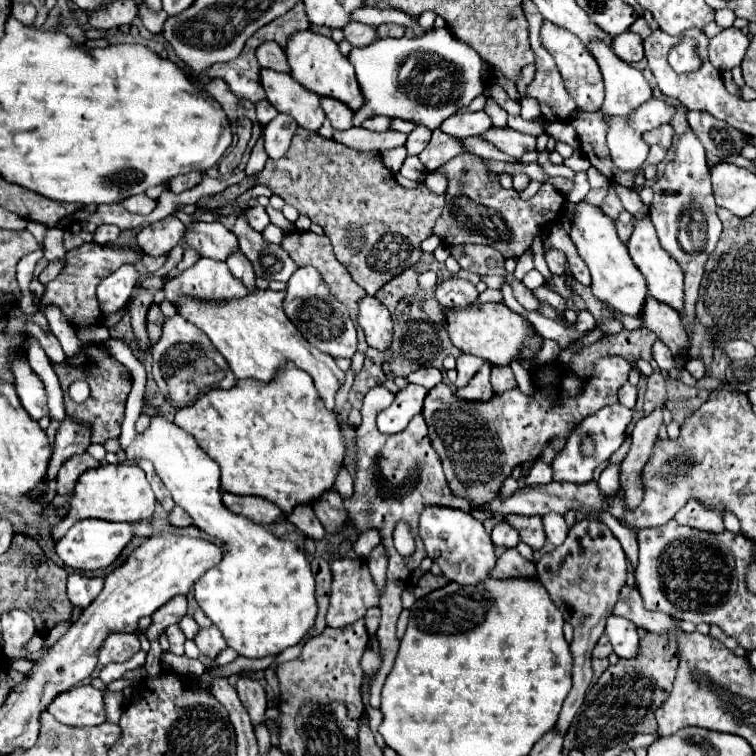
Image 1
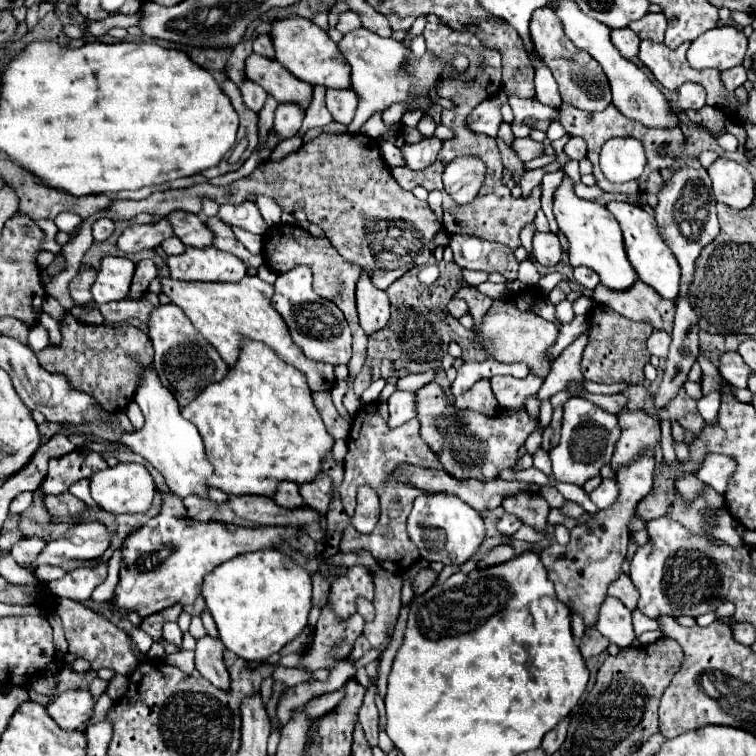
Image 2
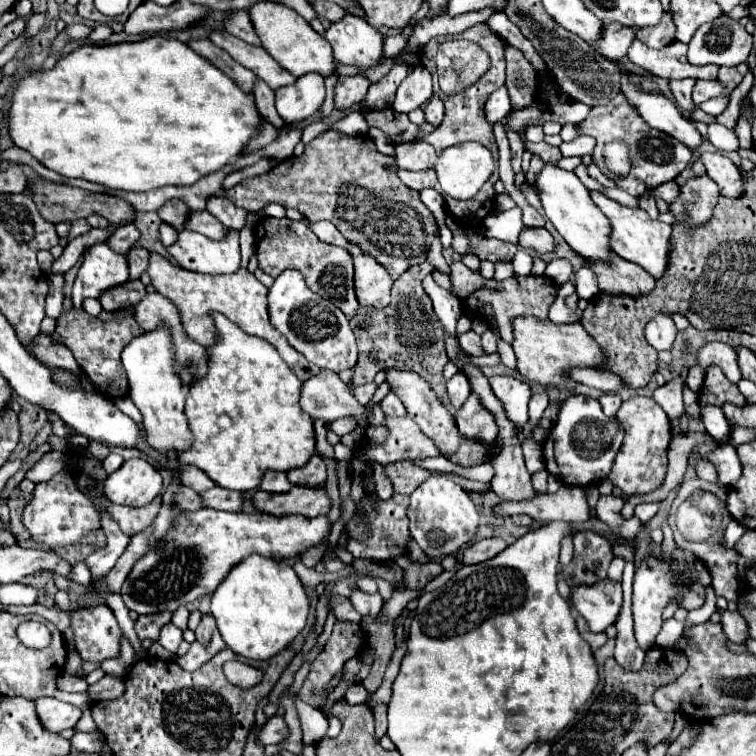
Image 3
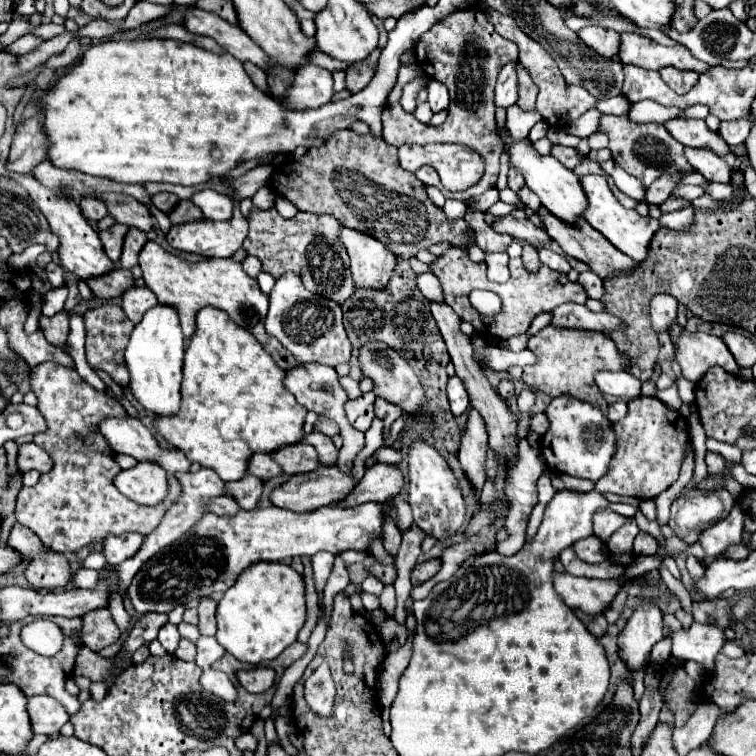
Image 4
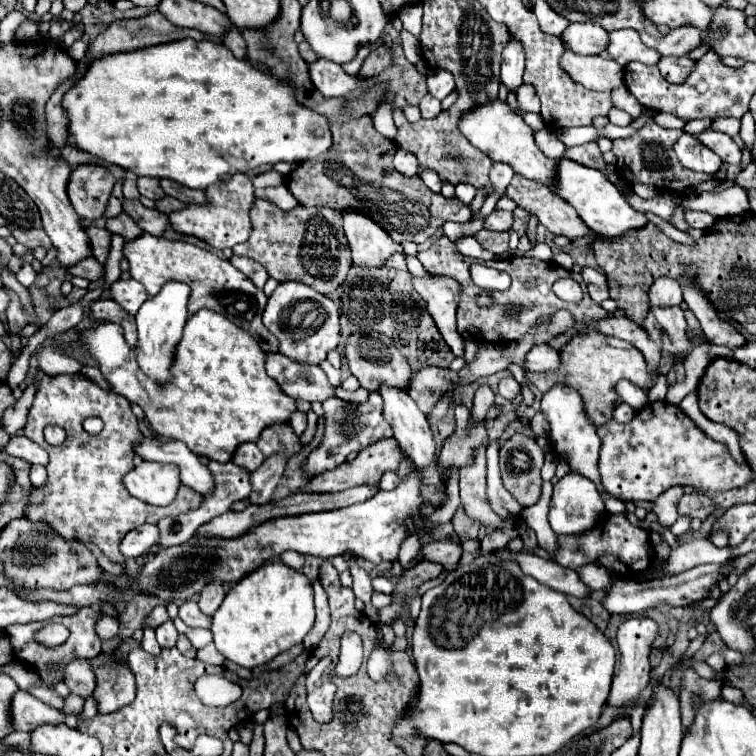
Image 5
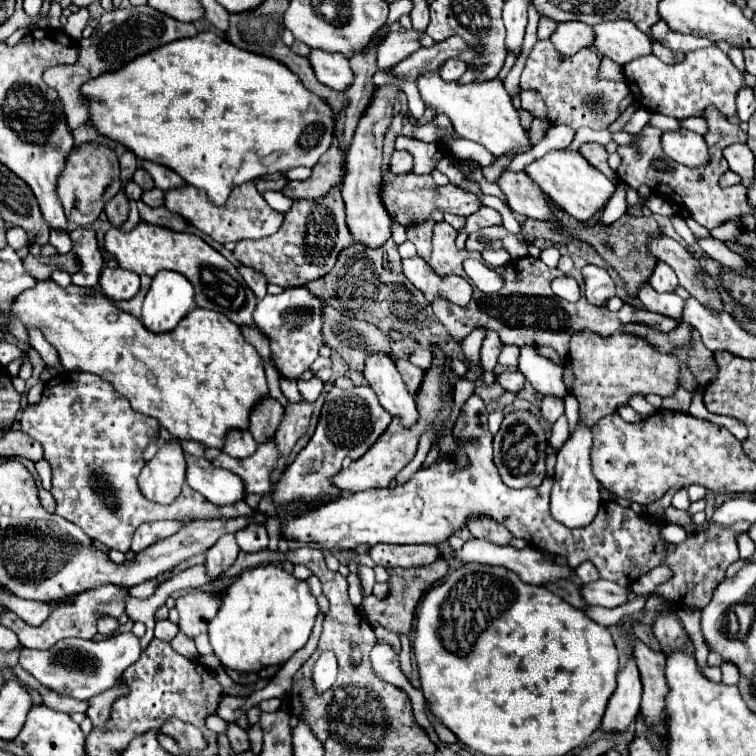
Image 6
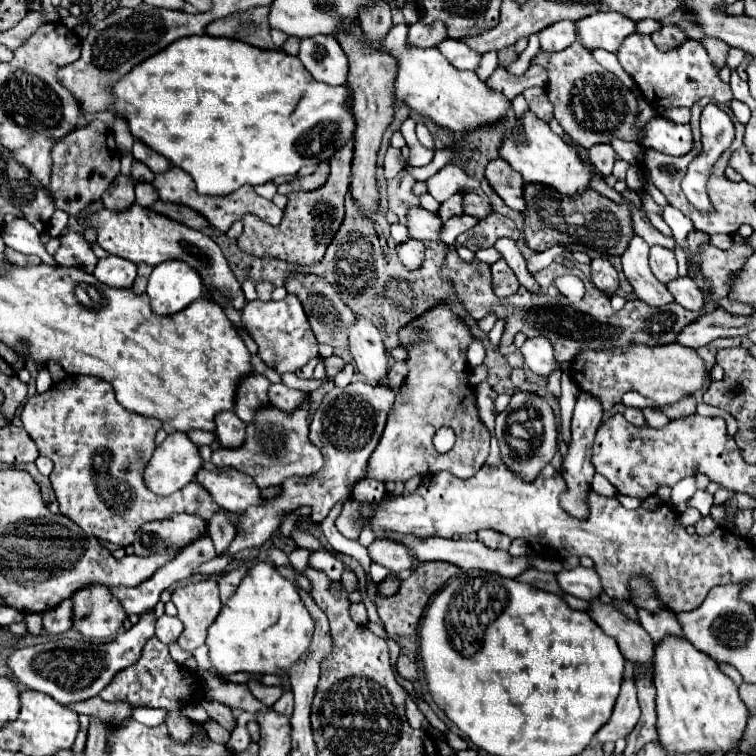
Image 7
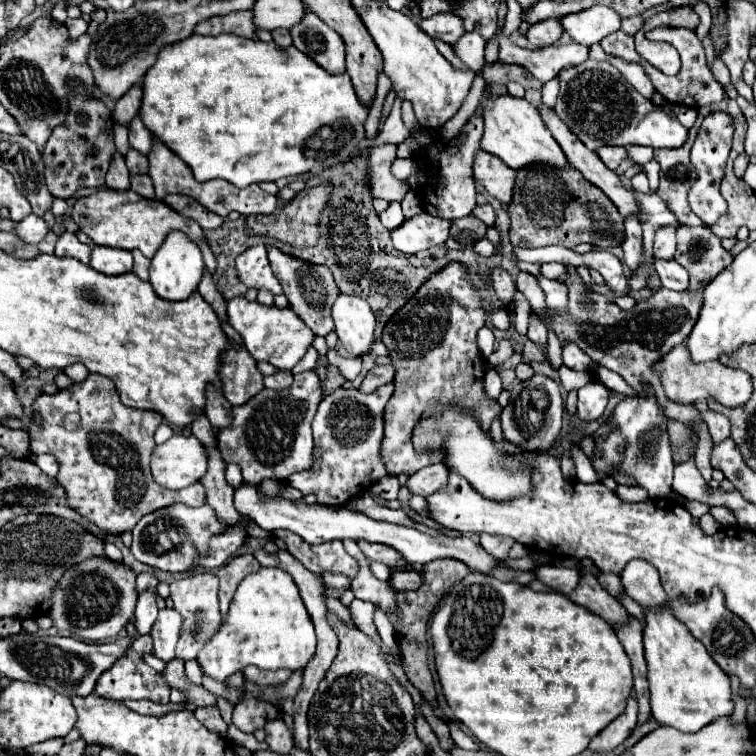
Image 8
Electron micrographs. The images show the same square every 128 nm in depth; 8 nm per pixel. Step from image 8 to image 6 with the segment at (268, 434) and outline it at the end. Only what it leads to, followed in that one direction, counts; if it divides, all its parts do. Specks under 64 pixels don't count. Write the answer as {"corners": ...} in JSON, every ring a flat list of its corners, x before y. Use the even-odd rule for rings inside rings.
{"corners":[[270,438,262,444,258,444,256,452,248,458,232,458,228,454,220,454,212,458,212,464,216,468,228,468,230,472,236,472,248,492,254,494,266,494,272,488,272,470,276,470,276,462,280,460,280,450,276,450,276,440]]}

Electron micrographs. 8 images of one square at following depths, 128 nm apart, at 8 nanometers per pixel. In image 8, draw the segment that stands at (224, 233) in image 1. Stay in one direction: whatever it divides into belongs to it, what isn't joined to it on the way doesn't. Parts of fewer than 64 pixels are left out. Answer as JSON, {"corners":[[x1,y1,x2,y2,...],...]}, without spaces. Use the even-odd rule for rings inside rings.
{"corners":[[128,150,126,154,126,166,130,170,130,174,144,174,148,172,148,158,146,154,140,154,138,150]]}

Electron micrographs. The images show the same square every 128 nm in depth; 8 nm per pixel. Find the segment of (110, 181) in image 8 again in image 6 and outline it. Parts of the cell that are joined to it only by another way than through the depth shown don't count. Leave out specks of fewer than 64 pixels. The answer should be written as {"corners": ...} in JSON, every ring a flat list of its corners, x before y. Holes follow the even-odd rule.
{"corners":[[120,190,112,200,108,200,104,212,112,226,122,226,128,220,128,212,130,212,130,198,126,196,126,192]]}

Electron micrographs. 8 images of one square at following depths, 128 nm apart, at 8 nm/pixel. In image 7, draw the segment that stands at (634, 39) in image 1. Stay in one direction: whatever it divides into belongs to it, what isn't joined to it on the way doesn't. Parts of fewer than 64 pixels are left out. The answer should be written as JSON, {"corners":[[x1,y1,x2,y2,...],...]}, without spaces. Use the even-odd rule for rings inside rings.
{"corners":[[556,22,556,26,548,26,548,30,540,30,538,40,540,40,540,50,560,52,576,40,576,26,574,22]]}

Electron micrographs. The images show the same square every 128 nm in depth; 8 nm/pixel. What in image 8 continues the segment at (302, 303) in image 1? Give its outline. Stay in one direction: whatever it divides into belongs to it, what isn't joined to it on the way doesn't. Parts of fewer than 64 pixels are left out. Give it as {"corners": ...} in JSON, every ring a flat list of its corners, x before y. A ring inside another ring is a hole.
{"corners":[[244,296,232,298,228,302,228,324,242,336,242,342,246,350,252,354,252,358,270,362,276,368,292,370,296,362,304,356,306,348,312,344,312,330,294,314,292,308,278,310,276,306,266,308,258,302,248,302]]}

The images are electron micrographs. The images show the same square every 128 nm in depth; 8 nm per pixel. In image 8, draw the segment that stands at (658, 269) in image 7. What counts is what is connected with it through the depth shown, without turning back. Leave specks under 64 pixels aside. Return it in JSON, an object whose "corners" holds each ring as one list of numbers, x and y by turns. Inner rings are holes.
{"corners":[[674,226,660,228,654,240,654,258,674,258,674,250,676,250]]}

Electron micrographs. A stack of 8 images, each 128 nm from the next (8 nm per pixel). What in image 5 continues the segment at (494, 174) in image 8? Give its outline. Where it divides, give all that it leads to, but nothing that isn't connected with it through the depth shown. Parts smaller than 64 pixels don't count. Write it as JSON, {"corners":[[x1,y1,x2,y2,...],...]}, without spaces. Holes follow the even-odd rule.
{"corners":[[516,174,506,188,506,194,516,202,518,208,534,214,540,224,552,234,562,234,574,240,590,232,576,210,546,186,540,186,540,182,532,182]]}

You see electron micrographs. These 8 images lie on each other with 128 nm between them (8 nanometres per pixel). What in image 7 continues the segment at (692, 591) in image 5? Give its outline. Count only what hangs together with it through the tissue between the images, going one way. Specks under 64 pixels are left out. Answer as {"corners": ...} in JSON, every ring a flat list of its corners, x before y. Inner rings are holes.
{"corners":[[578,566,574,570,562,570,556,574,556,580,564,592,582,600,592,600,602,590,596,570,584,566]]}

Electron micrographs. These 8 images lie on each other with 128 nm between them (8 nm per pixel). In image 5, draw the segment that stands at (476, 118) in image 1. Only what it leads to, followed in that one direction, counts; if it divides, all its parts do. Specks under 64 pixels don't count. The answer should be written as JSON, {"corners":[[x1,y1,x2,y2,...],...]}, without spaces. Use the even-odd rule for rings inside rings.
{"corners":[[510,34,510,42,502,52,502,76,500,80,508,86,508,90,516,90,522,84,524,74,524,46,516,42]]}

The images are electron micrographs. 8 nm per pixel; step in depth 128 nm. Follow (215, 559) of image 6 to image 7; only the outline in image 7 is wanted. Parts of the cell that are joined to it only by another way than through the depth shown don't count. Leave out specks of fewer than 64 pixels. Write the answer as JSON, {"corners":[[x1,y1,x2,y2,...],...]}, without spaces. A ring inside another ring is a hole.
{"corners":[[218,510,214,516,212,516,212,522,208,522,208,530,210,530,210,538,214,540,214,546,216,546,216,552,222,554,230,542,234,540,234,534,236,534,236,528,232,526,230,518,228,518,228,512,226,510]]}

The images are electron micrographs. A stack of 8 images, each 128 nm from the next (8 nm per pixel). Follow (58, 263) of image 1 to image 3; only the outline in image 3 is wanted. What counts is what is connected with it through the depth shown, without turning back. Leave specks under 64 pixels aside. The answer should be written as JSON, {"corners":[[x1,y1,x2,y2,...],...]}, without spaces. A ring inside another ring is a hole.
{"corners":[[328,130,318,134,304,150,302,156,290,156,276,164,270,172,244,180,238,186,230,188,226,194,228,200,232,200,236,206,252,212,260,212,260,208,268,202,282,204,286,208,296,208,310,222,318,220,330,220,350,242,358,244,364,252,372,254,390,276,396,280,408,266,422,264,426,260,426,252,430,248,430,242,438,236,438,226,432,216,432,212,422,204,418,190,408,190,404,182,398,178,398,166,394,156,380,154,376,150,376,144,370,138,362,136,346,136,336,130]]}

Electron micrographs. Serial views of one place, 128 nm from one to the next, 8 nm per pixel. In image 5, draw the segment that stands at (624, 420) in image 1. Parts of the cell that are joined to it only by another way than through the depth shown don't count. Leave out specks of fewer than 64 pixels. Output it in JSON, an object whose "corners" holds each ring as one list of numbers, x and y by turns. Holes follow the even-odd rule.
{"corners":[[552,386,552,390,546,390,542,394,542,412,546,414,550,422,550,442,552,450,558,452,558,456,566,456,570,462,570,468,584,474,586,478,594,480,601,485,598,474,598,452,600,452,600,438,596,434,596,426,590,424,582,410,582,398,576,394,576,390,566,386]]}

